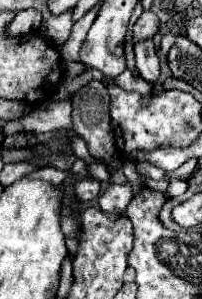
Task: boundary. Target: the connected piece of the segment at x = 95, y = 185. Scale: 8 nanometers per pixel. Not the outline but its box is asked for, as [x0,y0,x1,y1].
[73,177,99,201]

